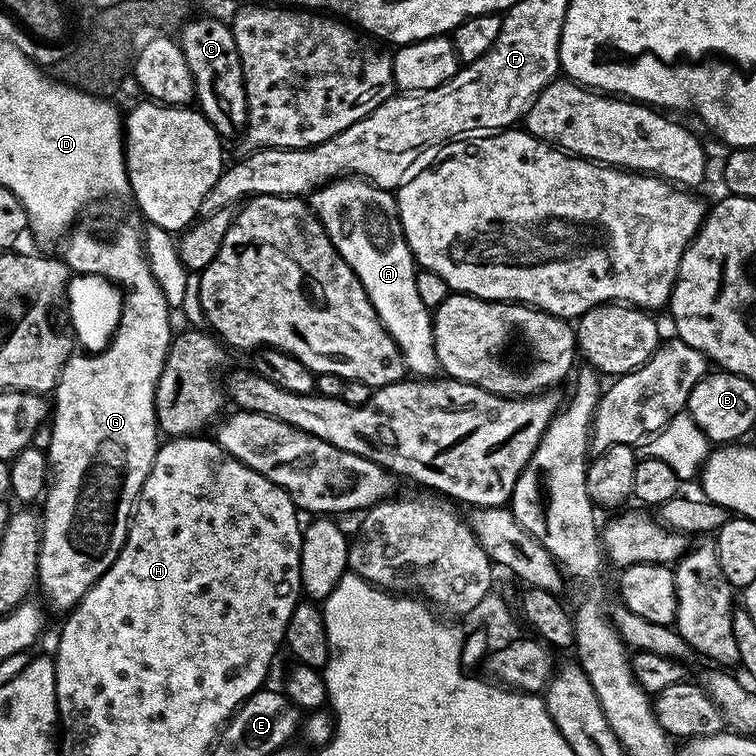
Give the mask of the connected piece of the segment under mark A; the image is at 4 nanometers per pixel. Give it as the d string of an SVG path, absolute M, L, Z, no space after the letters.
M341 178L311 193L310 207L319 218L324 233L330 238L340 257L348 263L350 270L354 270L354 274L362 282L378 318L384 323L385 330L392 335L394 342L404 354L405 369L416 378L435 377L440 372L440 363L436 357L432 333L433 313L424 307L422 298L418 294L416 285L418 265L412 258L412 251L400 225L395 195L389 189L379 188L377 184L369 184L363 178Z

